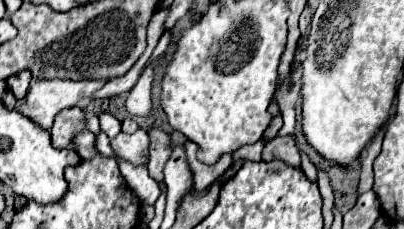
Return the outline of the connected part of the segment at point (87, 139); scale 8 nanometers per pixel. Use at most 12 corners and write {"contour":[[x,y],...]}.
{"contour":[[84,130],[72,140],[82,160],[96,156],[94,134]]}

